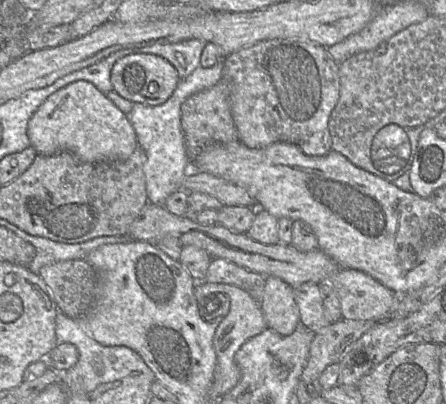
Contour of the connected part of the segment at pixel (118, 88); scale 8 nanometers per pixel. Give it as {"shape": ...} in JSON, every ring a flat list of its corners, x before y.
{"shape":[[135,53,119,59,110,74,113,90,122,98,133,103,158,106,165,103,174,93,180,78,175,67,161,56]]}

